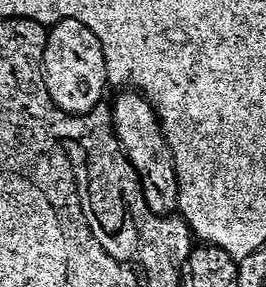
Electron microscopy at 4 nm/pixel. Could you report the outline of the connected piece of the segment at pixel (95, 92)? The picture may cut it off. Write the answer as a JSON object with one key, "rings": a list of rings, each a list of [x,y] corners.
{"rings":[[[65,19],[56,23],[49,31],[49,39],[45,42],[45,84],[60,111],[68,115],[86,115],[95,108],[102,106],[105,95],[105,87],[110,86],[107,73],[107,61],[103,57],[103,45],[87,25],[79,21]]]}

